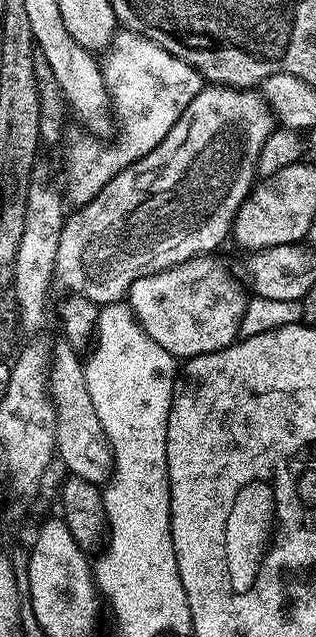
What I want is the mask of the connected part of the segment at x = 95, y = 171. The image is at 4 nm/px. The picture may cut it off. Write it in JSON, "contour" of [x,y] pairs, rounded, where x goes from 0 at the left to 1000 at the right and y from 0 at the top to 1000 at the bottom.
{"contour":[[[386,44],[358,53],[354,63],[316,91],[320,118],[332,126],[332,141],[342,146],[342,163],[358,165],[358,177],[370,182],[370,196],[383,204],[370,209],[358,228],[320,228],[297,243],[269,229],[256,209],[222,201],[199,221],[206,234],[206,290],[199,303],[215,320],[253,325],[288,319],[313,300],[377,268],[389,268],[415,256],[453,250],[554,199],[554,187],[579,181],[592,162],[630,149],[642,137],[642,122],[611,110],[579,93],[541,86],[541,80],[516,80],[478,61],[446,52],[418,52],[411,46]]]}

